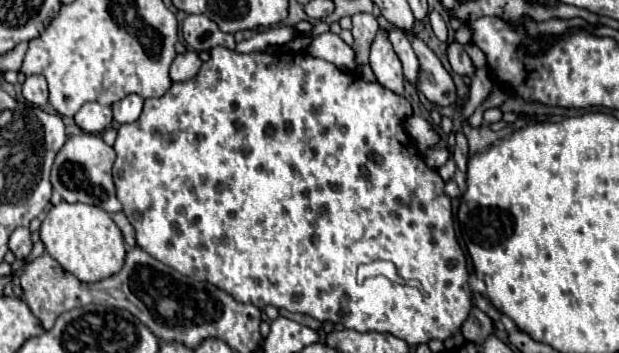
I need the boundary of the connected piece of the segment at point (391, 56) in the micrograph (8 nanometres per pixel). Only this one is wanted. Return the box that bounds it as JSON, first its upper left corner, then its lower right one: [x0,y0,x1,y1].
[370,30,404,94]

